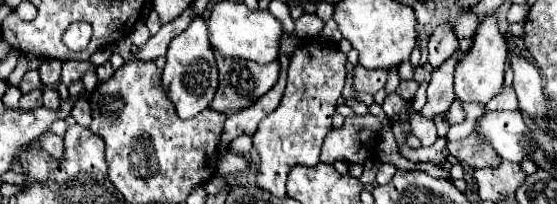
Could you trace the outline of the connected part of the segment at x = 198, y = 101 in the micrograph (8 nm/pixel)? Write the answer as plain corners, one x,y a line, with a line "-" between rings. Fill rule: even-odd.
195,18
191,26
175,36
167,48
167,64
163,70
163,90
167,98
175,104
179,118
193,118
201,110
209,108
219,86
217,64
209,48
209,30
203,18

